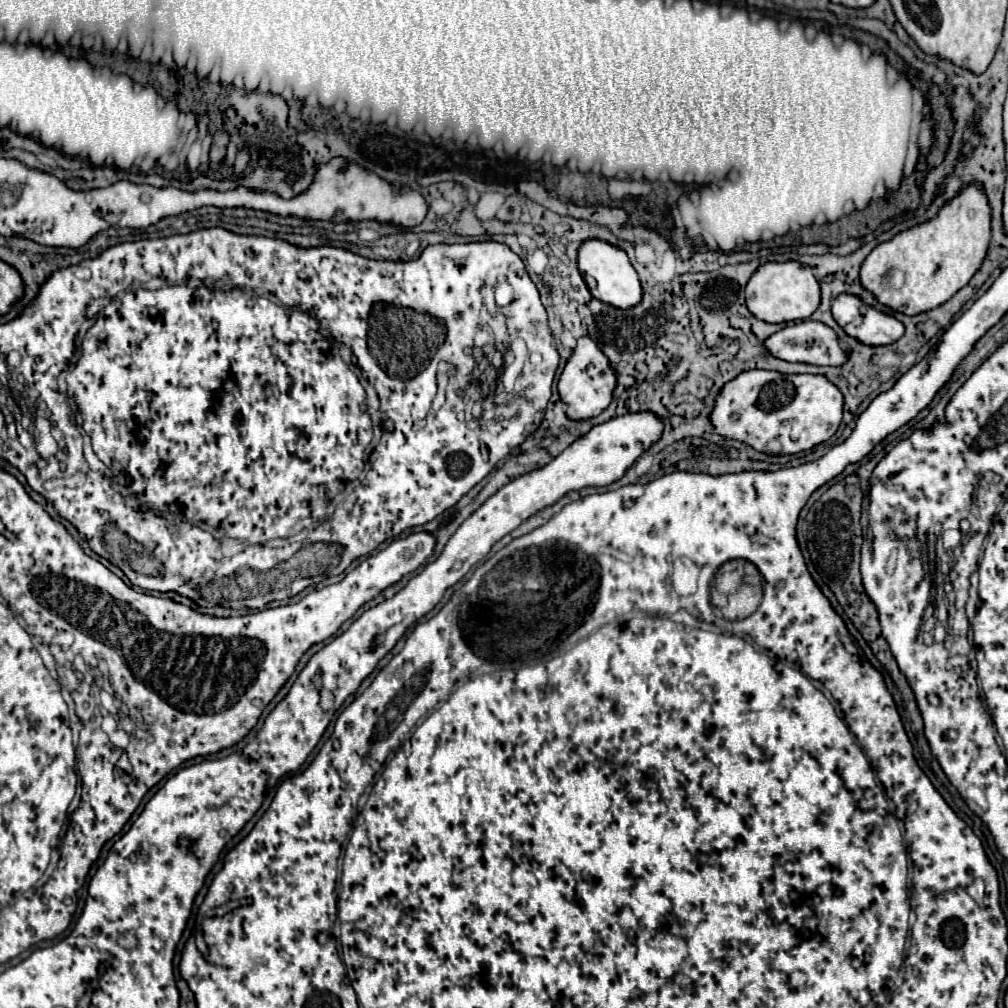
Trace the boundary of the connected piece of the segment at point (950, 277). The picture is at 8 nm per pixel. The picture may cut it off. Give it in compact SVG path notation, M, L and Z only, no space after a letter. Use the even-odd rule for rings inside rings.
M971 183L947 201L931 221L897 233L891 241L879 243L861 265L861 285L883 305L917 315L949 301L969 283L981 267L991 241L991 209L985 189Z

